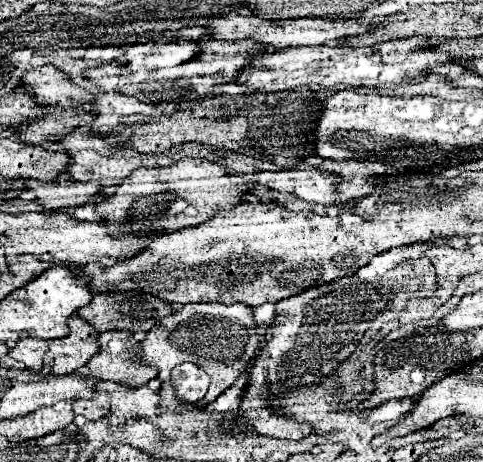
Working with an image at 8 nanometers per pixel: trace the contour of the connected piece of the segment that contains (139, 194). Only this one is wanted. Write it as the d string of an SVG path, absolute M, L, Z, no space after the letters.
M182 158L168 168L138 168L118 186L114 196L108 196L102 204L96 204L96 212L104 216L108 230L116 230L124 224L148 224L168 230L186 226L198 226L212 218L216 210L228 210L244 202L244 196L252 192L252 186L238 178L236 172L226 170L204 158Z

